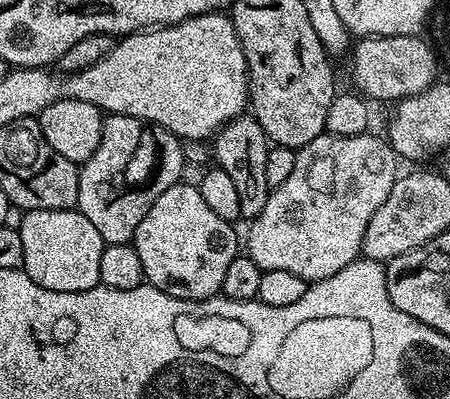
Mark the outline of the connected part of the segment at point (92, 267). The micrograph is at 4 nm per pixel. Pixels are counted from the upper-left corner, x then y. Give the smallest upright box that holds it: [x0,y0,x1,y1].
[21,209,105,291]

